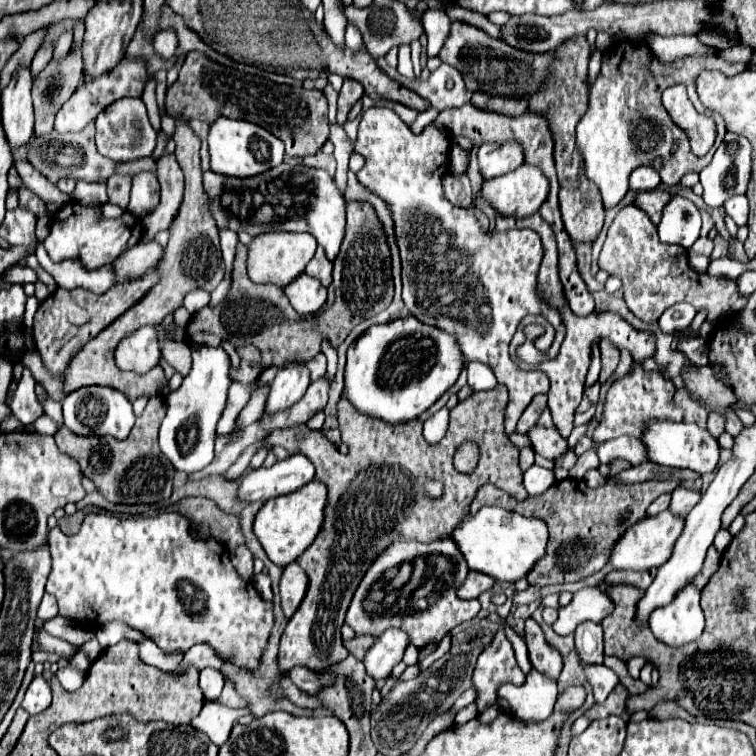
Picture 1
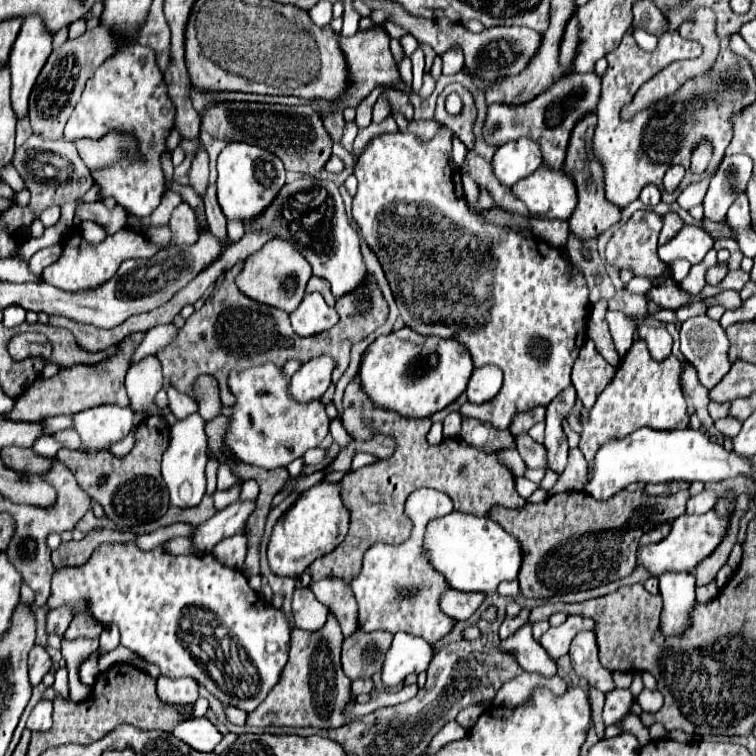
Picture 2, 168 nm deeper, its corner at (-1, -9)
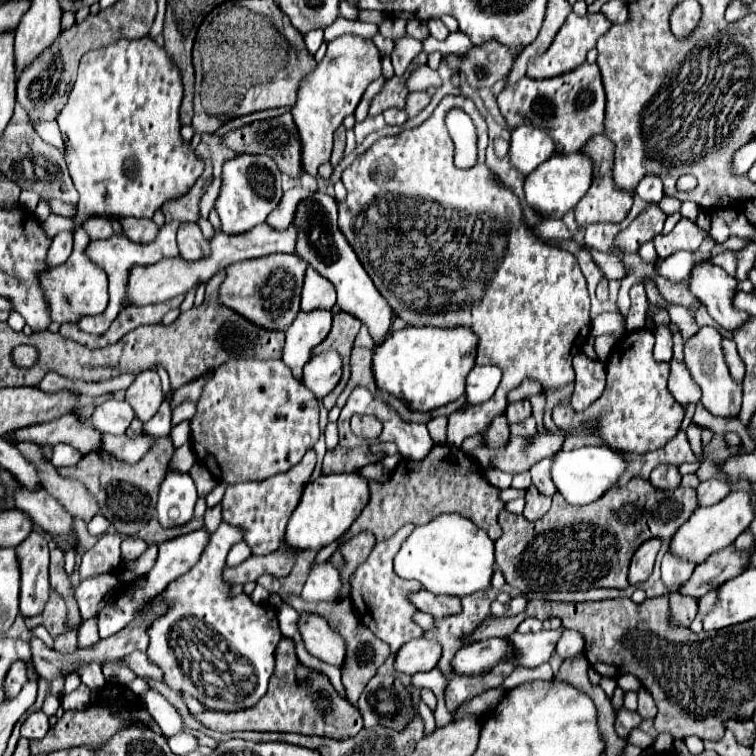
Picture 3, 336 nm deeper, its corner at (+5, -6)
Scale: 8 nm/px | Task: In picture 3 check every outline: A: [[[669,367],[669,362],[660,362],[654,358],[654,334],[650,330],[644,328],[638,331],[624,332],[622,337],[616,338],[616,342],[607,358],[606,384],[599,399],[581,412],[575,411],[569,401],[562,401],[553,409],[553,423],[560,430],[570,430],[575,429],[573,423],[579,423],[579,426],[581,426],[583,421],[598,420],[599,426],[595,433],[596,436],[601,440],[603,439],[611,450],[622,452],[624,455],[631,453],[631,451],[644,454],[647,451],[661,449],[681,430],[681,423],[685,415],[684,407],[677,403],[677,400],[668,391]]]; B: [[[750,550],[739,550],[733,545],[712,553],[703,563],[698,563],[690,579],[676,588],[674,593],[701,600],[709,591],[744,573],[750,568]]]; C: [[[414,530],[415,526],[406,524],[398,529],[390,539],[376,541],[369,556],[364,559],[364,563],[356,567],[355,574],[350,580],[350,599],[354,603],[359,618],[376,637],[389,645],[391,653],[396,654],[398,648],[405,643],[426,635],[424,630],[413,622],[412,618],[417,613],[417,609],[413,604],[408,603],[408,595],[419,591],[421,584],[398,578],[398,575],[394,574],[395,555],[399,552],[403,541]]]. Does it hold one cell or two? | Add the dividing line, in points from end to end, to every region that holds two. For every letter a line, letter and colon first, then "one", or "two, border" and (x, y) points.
A: one
B: one
C: one

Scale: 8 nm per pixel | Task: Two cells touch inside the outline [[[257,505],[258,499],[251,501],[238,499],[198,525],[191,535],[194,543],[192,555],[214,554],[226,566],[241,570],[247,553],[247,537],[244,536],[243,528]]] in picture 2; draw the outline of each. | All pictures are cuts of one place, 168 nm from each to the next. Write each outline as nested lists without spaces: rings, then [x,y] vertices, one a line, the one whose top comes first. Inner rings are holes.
[[[238,499],[198,525],[191,535],[194,543],[192,555],[209,554],[213,546],[223,538],[243,533],[247,519],[257,505],[258,499],[251,501]]]
[[[237,533],[233,534],[233,536],[228,536],[228,538],[223,538],[213,546],[210,552],[221,563],[237,570],[242,569],[246,553],[247,537],[244,536],[244,533]]]

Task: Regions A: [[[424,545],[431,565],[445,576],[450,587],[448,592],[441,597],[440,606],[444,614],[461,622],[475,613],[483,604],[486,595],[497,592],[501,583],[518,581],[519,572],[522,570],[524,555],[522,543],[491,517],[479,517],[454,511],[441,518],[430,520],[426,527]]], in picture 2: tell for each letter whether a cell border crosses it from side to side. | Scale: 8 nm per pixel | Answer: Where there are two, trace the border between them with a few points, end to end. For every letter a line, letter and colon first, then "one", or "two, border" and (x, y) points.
A: two, border (450, 589), (484, 592), (486, 594)

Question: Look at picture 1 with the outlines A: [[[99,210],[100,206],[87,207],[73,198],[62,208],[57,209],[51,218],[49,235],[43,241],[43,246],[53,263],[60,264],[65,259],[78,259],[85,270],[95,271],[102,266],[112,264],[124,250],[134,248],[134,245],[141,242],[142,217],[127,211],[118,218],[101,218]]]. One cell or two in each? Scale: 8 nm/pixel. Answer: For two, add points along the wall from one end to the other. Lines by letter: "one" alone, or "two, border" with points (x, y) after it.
A: one

